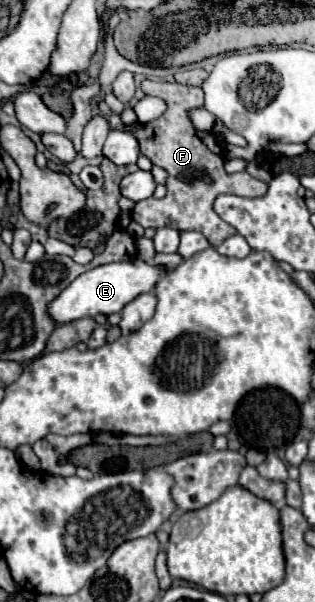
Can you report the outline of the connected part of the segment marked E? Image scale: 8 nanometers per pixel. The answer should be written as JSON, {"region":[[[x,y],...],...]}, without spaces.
{"region":[[[142,260],[102,264],[94,270],[80,274],[70,286],[66,286],[62,290],[62,294],[58,294],[58,298],[54,298],[54,302],[50,302],[48,314],[56,326],[62,326],[62,324],[68,324],[68,322],[80,320],[80,318],[90,318],[96,314],[108,316],[108,314],[120,312],[136,296],[150,292],[156,286],[160,276],[162,276],[162,268],[152,266],[148,262],[142,262]]]}

